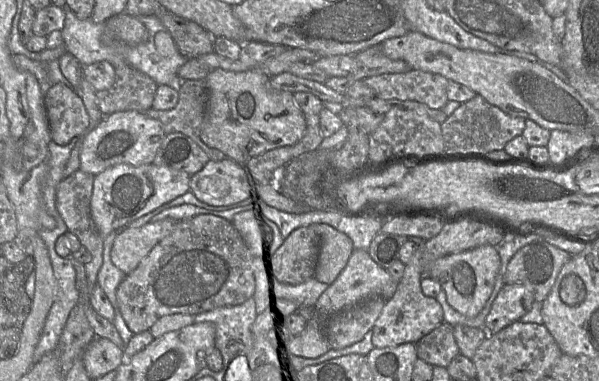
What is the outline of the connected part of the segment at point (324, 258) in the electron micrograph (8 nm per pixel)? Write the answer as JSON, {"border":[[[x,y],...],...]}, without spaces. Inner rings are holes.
{"border":[[[311,224],[319,238],[319,258],[315,278],[331,284],[346,267],[354,245],[351,238],[338,228],[326,224]]]}

